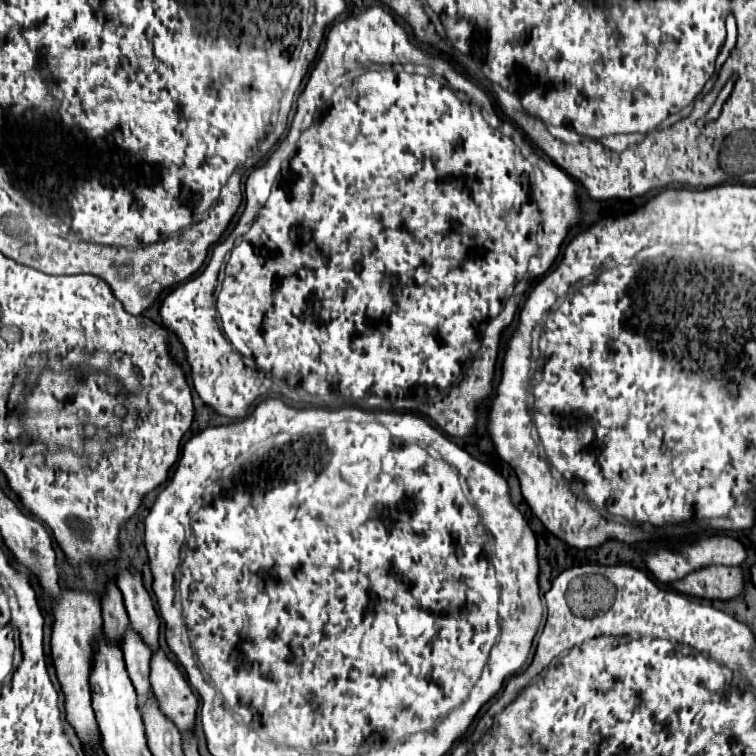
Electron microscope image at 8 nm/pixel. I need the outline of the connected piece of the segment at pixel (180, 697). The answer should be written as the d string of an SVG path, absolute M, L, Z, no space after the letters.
M162 649L152 651L150 685L158 695L158 701L162 703L166 715L170 715L176 727L180 727L180 733L192 729L198 699L194 697L190 685L186 683L176 663L170 661Z

